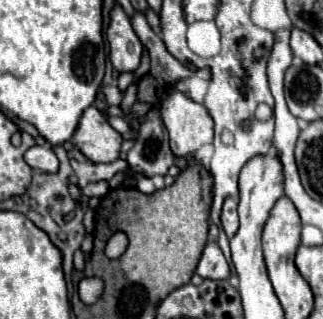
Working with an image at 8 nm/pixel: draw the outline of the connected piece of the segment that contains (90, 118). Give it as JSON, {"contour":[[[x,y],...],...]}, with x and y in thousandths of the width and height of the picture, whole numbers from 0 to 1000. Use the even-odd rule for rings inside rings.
{"contour":[[[288,329],[263,342],[220,442],[288,511],[350,511],[375,492],[375,417],[356,411],[325,361]]]}

